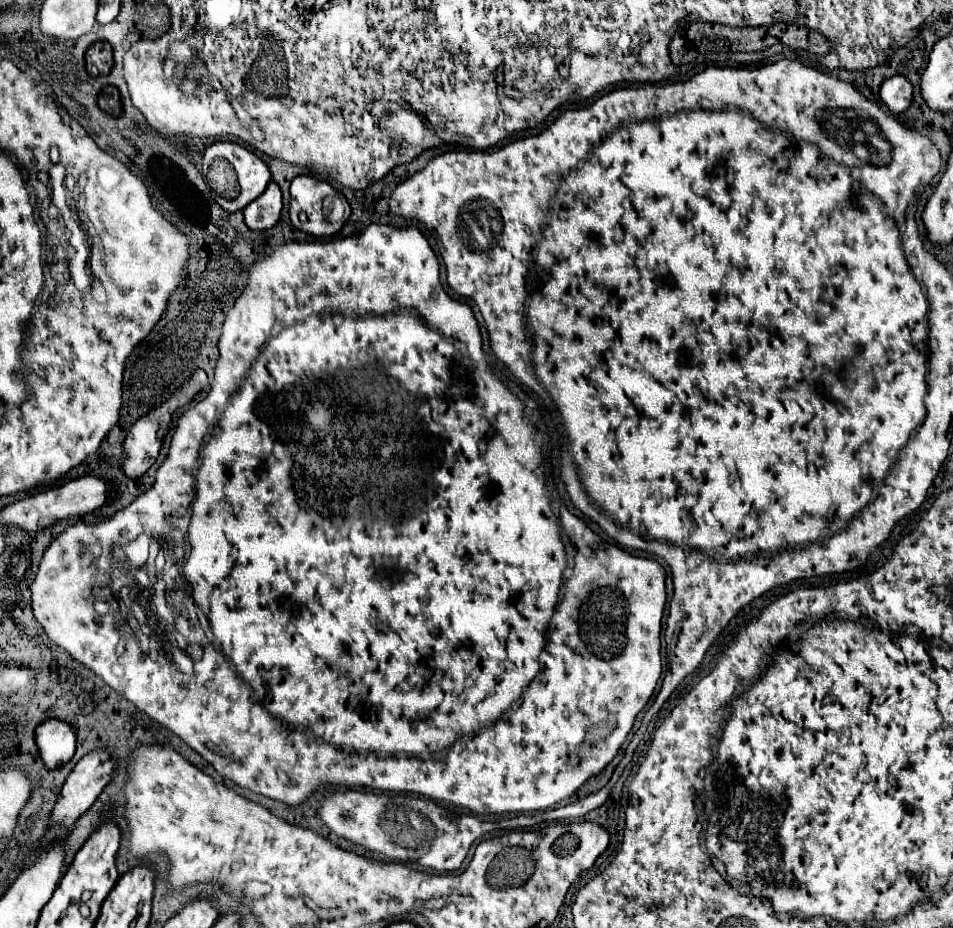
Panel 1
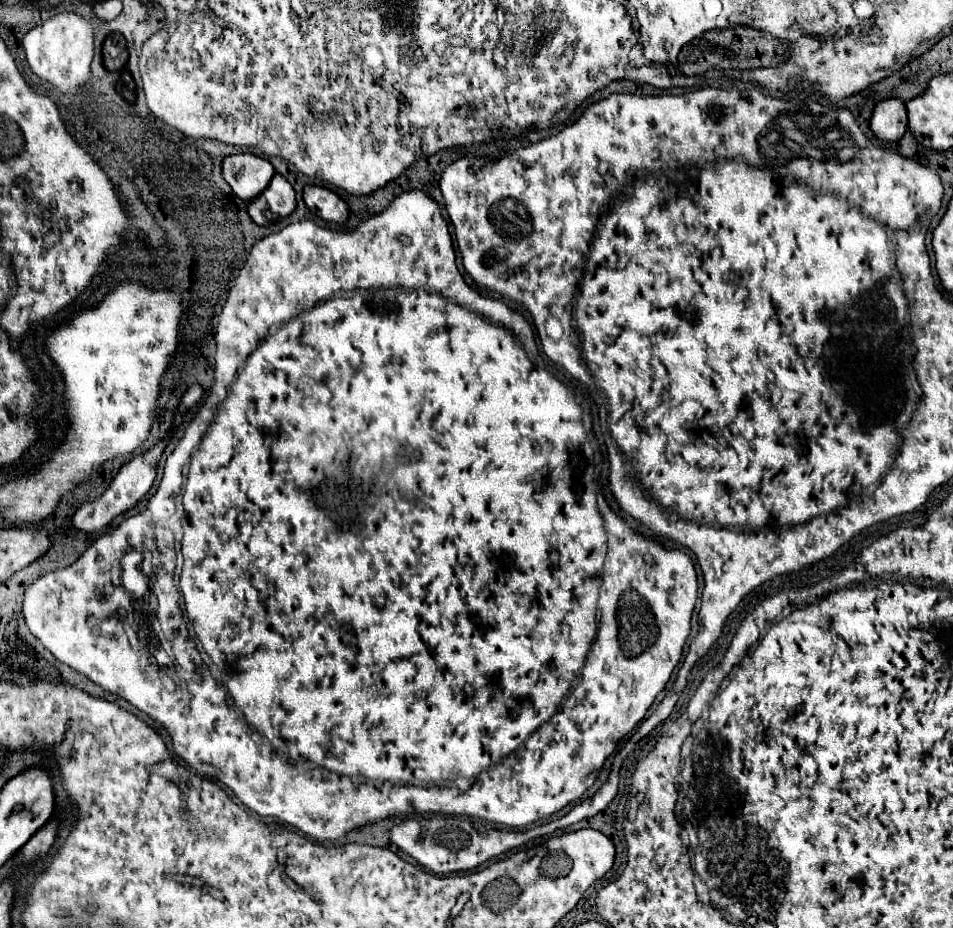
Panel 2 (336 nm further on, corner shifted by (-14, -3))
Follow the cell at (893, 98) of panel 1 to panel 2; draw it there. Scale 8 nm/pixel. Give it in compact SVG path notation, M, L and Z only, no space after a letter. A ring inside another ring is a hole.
M897 98L883 100L875 106L869 120L871 132L883 142L897 142L907 132L907 110Z

